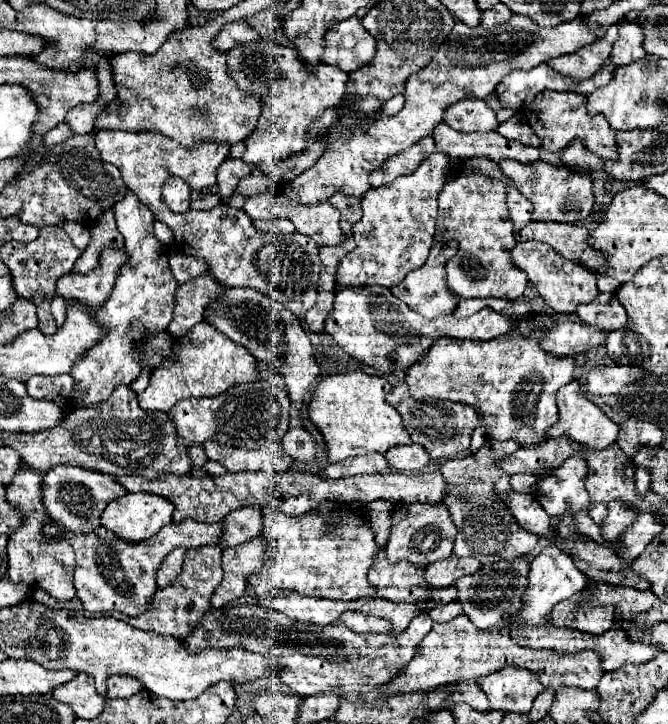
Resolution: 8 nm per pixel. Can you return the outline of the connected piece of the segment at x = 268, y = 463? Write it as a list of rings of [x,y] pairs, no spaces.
[[[207,442],[203,448],[209,460],[221,462],[227,472],[287,472],[293,464],[293,458],[283,450],[281,442],[269,442],[257,450],[219,446],[215,442]]]

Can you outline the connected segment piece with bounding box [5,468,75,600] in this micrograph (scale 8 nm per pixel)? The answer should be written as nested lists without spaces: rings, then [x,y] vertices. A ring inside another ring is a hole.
[[[23,468],[15,474],[13,484],[7,488],[7,502],[23,514],[23,524],[9,536],[7,554],[9,554],[9,572],[7,576],[13,582],[29,584],[31,588],[43,588],[51,592],[57,600],[71,600],[75,596],[73,586],[73,568],[75,568],[75,554],[71,544],[59,534],[59,536],[45,536],[43,526],[55,524],[55,520],[47,514],[43,502],[41,502],[41,486],[43,476],[35,470]]]

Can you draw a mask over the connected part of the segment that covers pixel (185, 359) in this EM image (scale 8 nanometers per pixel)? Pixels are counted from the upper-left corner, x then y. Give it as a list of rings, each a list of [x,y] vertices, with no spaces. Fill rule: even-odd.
[[[205,322],[197,324],[185,336],[175,340],[175,356],[177,362],[171,362],[167,364],[167,368],[159,368],[159,372],[153,372],[147,390],[137,396],[143,410],[169,412],[183,398],[217,396],[229,390],[233,384],[255,380],[259,374],[257,362],[247,352],[247,348],[235,344]]]

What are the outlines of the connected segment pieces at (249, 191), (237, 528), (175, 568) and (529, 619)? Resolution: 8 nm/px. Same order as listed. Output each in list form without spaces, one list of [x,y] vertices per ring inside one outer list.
[[[251,174],[247,178],[243,178],[237,186],[237,192],[245,194],[245,196],[255,196],[255,194],[261,194],[269,188],[267,184],[267,178],[265,176],[259,176],[259,174]]]
[[[241,508],[239,522],[231,526],[223,526],[223,534],[219,536],[219,548],[229,548],[235,544],[243,544],[261,534],[261,512],[257,508]]]
[[[175,548],[159,566],[157,570],[157,586],[159,588],[165,588],[169,586],[181,572],[181,564],[183,564],[183,558],[185,558],[185,548]]]
[[[547,544],[547,548],[531,562],[531,570],[529,570],[529,586],[525,588],[523,596],[521,596],[521,608],[515,614],[507,614],[503,616],[505,620],[509,620],[513,626],[523,626],[523,624],[545,624],[553,606],[559,600],[565,600],[577,592],[581,592],[591,580],[587,576],[583,576],[583,572],[579,572],[571,560],[571,556],[567,556],[567,552],[559,552],[557,544]]]

